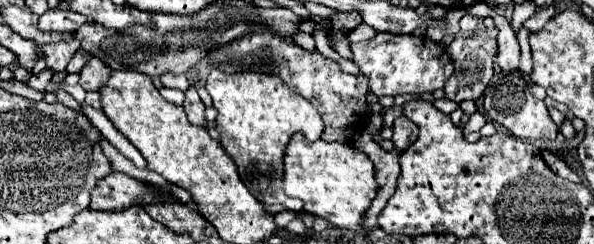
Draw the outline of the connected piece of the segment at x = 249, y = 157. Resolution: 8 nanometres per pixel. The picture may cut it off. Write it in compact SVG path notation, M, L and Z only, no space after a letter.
M213 68L207 84L213 106L217 108L217 130L221 134L219 142L223 150L233 158L239 170L239 178L249 188L249 192L263 204L281 204L287 210L301 210L303 202L289 198L283 192L281 184L281 158L289 138L295 132L305 134L311 142L319 140L323 134L323 120L317 114L315 106L301 98L301 94L277 78L277 74L265 72L235 72L225 74L219 68Z

